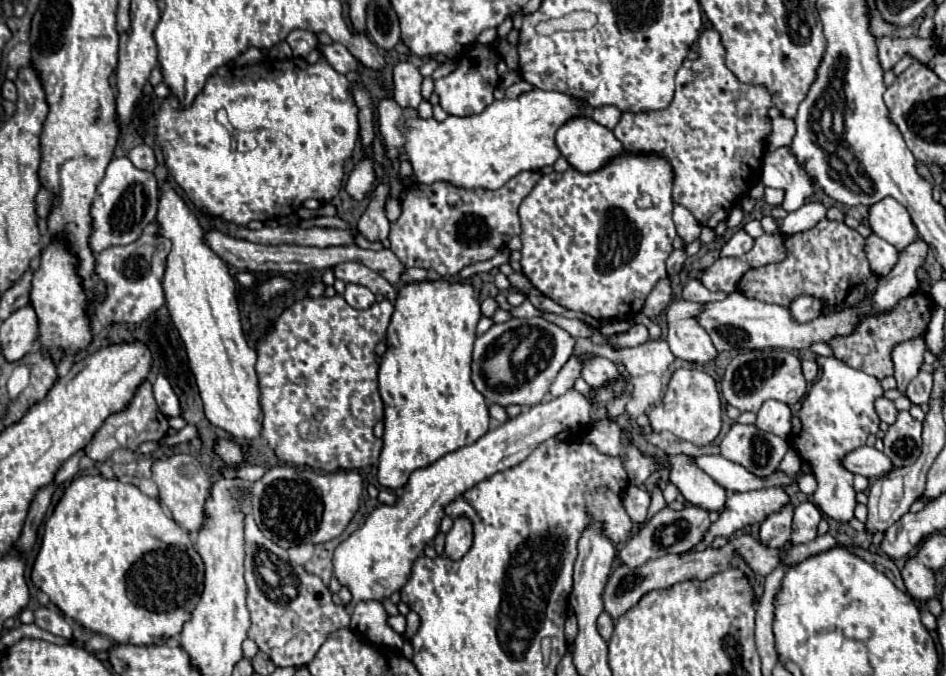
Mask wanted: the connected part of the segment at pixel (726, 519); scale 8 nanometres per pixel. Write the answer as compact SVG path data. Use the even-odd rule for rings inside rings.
M760 489L760 491L748 491L748 493L732 493L728 495L726 511L720 513L720 519L710 525L704 541L694 549L706 549L716 535L730 537L738 529L762 523L770 513L778 511L784 503L788 503L788 495L784 489Z

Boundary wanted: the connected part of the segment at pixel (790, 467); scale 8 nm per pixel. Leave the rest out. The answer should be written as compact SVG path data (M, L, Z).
M790 448L780 463L778 469L788 473L788 475L795 475L800 470L800 468L801 459L798 454Z

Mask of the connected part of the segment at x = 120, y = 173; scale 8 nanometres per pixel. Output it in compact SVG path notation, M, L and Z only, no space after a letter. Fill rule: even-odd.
M116 157L108 163L102 181L96 187L96 197L90 207L92 233L90 249L94 255L106 251L106 247L124 247L134 243L146 225L156 219L158 209L158 181L152 173L136 169L128 157Z

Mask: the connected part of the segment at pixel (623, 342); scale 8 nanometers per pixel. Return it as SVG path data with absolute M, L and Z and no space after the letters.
M636 325L624 335L616 335L616 343L620 347L634 347L634 345L646 343L648 339L650 339L650 335L648 335L648 327L646 325Z

